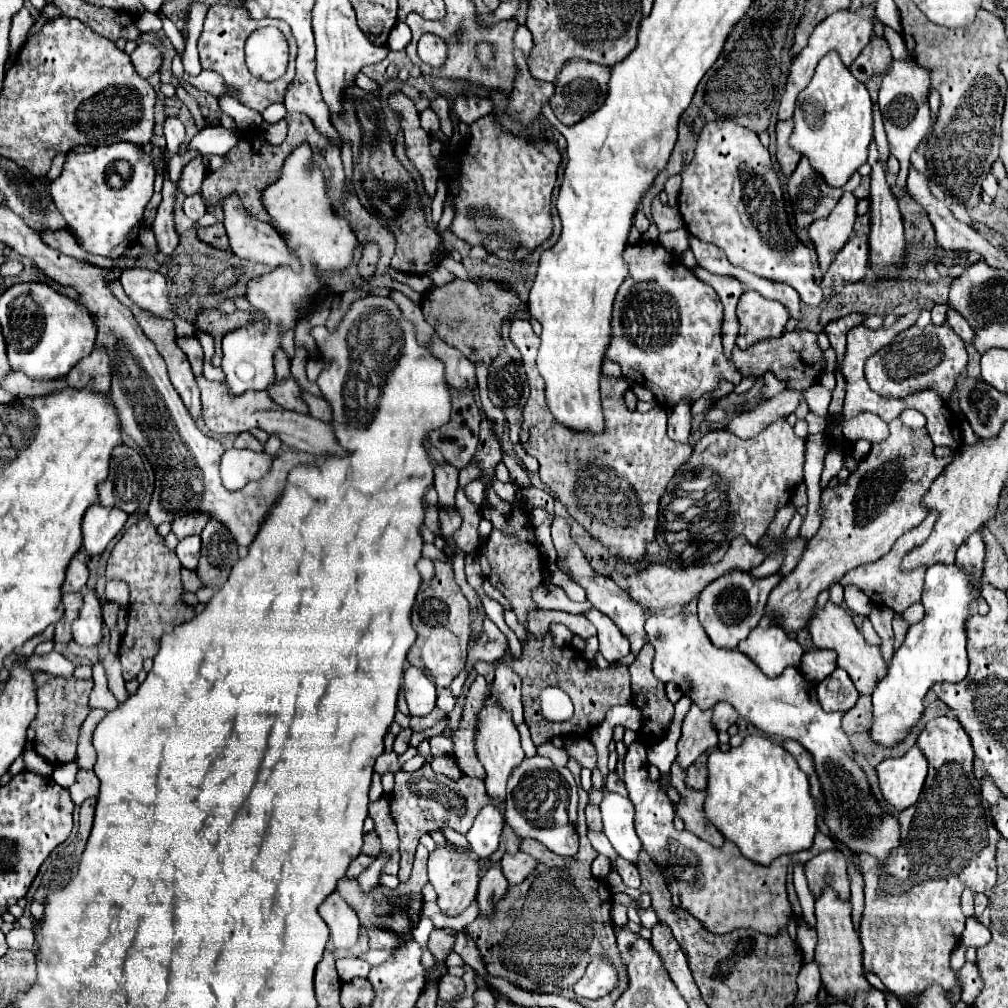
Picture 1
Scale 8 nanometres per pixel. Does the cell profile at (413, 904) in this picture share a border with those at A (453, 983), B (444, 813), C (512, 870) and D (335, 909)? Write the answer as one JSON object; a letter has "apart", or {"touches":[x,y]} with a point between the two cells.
{"A":"apart","B":{"touches":[412,866]},"C":"apart","D":{"touches":[351,906]}}

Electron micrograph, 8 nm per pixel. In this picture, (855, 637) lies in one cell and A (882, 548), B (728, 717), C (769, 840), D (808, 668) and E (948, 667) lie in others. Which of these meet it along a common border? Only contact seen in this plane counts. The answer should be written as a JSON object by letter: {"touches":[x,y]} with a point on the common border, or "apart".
{"A":{"touches":[810,616]},"B":"apart","C":"apart","D":{"touches":[831,650]},"E":{"touches":[879,680]}}

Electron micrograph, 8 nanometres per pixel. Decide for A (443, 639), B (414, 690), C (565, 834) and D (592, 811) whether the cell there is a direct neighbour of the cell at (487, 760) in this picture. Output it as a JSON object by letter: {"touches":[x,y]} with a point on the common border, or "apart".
{"A":"apart","B":"apart","C":{"touches":[509,777]},"D":"apart"}

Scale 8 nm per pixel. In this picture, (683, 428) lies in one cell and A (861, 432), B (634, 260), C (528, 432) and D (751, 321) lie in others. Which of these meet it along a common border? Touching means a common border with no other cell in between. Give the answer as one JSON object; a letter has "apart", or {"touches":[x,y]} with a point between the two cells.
{"A":"apart","B":{"touches":[679,401]},"C":{"touches":[668,434]},"D":"apart"}

